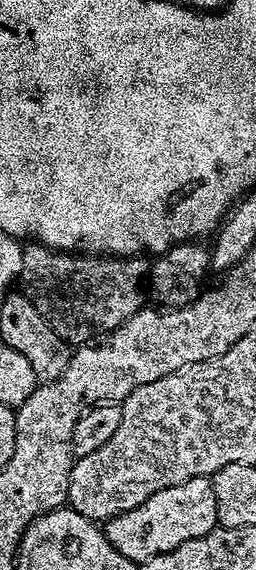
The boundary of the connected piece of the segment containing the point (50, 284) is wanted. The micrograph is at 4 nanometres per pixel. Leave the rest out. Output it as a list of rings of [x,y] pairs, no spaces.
[[[29,243],[22,248],[21,255],[23,257],[23,267],[21,268],[20,284],[23,286],[23,292],[29,298],[30,303],[35,307],[35,311],[39,311],[39,315],[43,315],[43,319],[55,331],[55,335],[62,337],[64,341],[68,341],[70,346],[80,347],[96,342],[98,339],[104,338],[106,335],[115,332],[120,325],[125,322],[131,315],[138,313],[143,308],[141,301],[141,289],[143,293],[143,282],[147,277],[147,261],[141,255],[82,255],[79,253],[59,253],[56,249],[48,249],[45,245]]]

